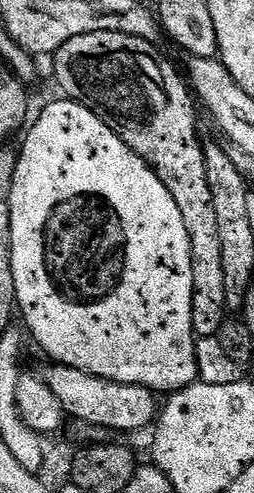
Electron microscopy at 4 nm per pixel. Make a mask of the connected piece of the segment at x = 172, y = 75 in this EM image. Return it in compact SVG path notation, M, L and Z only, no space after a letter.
M97 32L80 34L52 57L54 76L62 87L61 95L68 100L76 100L96 118L100 118L117 136L130 147L149 168L168 186L168 194L176 198L184 226L192 246L192 326L195 337L217 337L221 326L228 319L226 291L224 290L224 261L220 251L220 229L216 223L216 206L212 206L212 190L208 190L208 170L204 170L203 137L198 137L198 116L194 113L196 101L184 79L183 73L174 69L170 60L158 53L155 45L119 32Z

